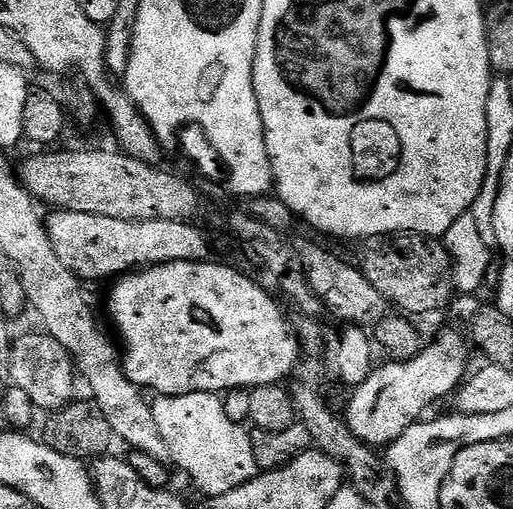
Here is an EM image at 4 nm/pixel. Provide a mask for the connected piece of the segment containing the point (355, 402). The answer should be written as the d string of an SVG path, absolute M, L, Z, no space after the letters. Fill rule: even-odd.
M443 332L413 358L391 360L383 362L387 364L380 363L372 368L365 382L354 385L352 392L355 393L347 404L345 419L351 427L351 432L357 434L357 438L364 444L390 446L394 440L401 438L401 434L405 434L405 430L409 430L409 426L416 424L426 408L433 407L447 395L448 399L460 387L461 381L469 372L469 344L464 333L460 332Z

